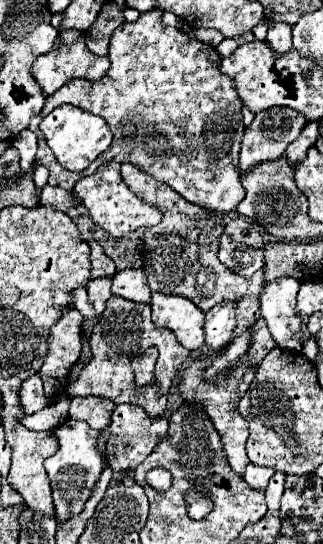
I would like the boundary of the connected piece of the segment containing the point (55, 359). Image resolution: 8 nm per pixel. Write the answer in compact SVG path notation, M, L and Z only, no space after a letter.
M74 308L66 310L62 314L62 318L52 326L52 334L50 334L50 346L48 346L48 354L44 358L44 364L40 368L40 378L44 382L60 382L63 392L67 385L68 372L70 368L76 364L76 360L80 358L80 328L82 328L82 314Z

